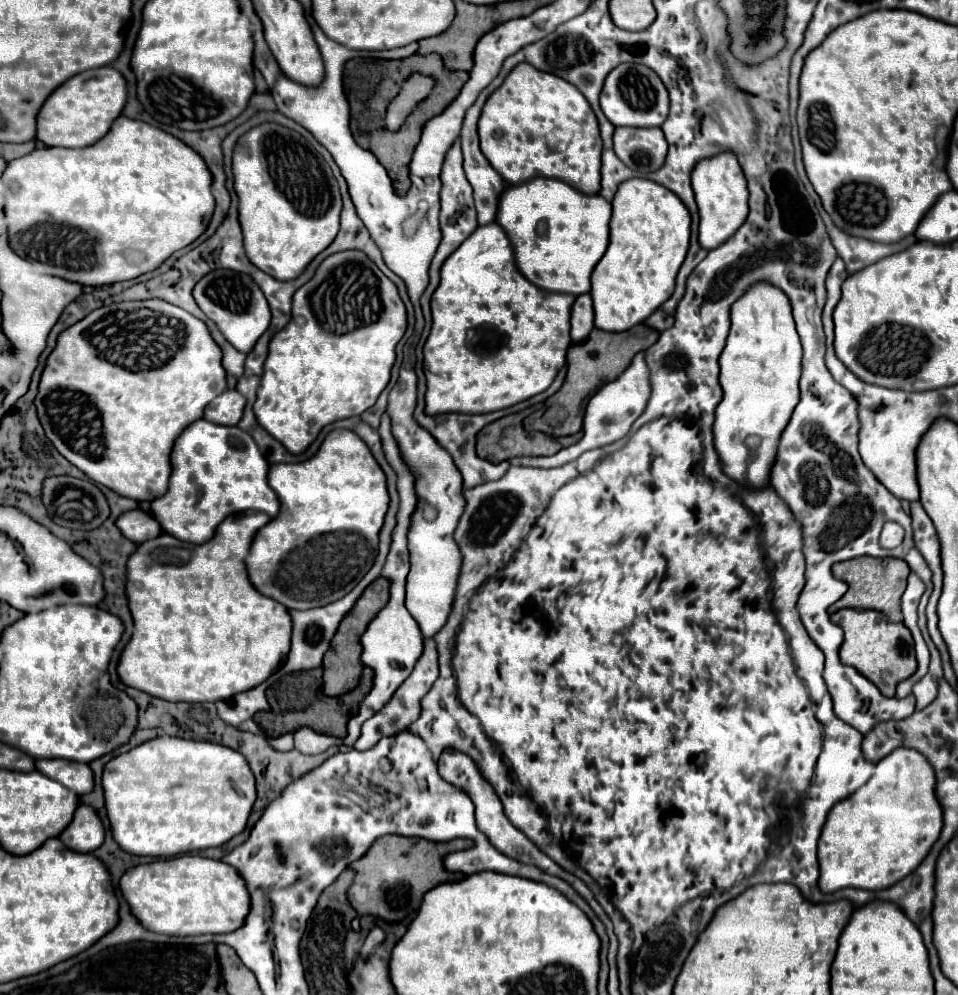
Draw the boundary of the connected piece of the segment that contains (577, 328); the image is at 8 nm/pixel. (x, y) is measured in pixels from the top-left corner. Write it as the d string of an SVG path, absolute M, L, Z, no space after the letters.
M581 294L575 298L571 308L571 340L583 342L593 330L593 304L589 294Z

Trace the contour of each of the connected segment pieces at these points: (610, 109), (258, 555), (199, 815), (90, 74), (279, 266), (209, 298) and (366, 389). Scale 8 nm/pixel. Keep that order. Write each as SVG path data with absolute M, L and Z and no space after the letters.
M619 64L609 72L601 90L601 110L613 126L661 126L669 112L669 94L661 78L643 64Z
M331 430L325 436L321 448L315 452L313 458L309 458L305 462L299 462L299 464L271 464L271 468L269 468L269 486L273 488L273 492L279 498L279 514L273 520L269 520L267 526L259 528L257 534L255 534L255 538L253 538L253 542L251 542L249 554L245 558L245 566L247 566L247 574L249 574L251 584L263 596L269 596L269 598L281 602L289 610L309 610L309 608L325 606L325 604L331 604L331 602L343 598L347 592L351 592L355 588L355 584L371 568L371 564L375 560L375 554L377 554L379 530L383 526L383 518L385 518L385 512L387 512L387 506L389 506L389 496L387 496L387 486L385 486L385 474L379 468L379 464L375 462L375 458L371 456L371 450L351 430Z
M159 736L141 746L111 758L101 776L105 810L115 842L137 856L177 856L211 846L223 846L229 838L243 832L253 802L257 798L255 778L241 752L207 742L207 756L195 748L199 740Z
M93 68L85 70L59 88L55 88L37 114L37 140L45 146L81 148L97 142L107 134L111 122L121 114L127 98L125 78L113 68Z
M263 122L251 128L243 142L247 148L235 146L233 150L233 176L235 192L239 198L239 222L243 230L243 244L249 260L263 272L279 278L293 280L305 266L325 250L339 232L339 214L343 208L339 184L329 168L329 164L317 156L309 142L295 130L289 130L275 122Z
M213 270L197 282L197 286L193 288L193 298L197 306L203 310L203 314L217 324L225 340L231 342L233 348L237 348L239 352L251 352L259 336L269 328L269 304L261 288L249 274L233 270Z
M343 250L343 252L335 252L331 256L327 256L321 266L317 268L315 276L305 284L301 286L295 296L293 296L293 314L291 314L291 320L289 324L279 330L271 342L269 342L269 352L267 352L267 360L263 364L263 374L261 374L261 380L259 380L259 388L257 388L257 400L253 404L253 412L255 412L255 418L257 422L275 438L279 440L291 454L301 454L319 434L319 430L335 420L341 420L341 418L351 418L351 416L359 416L363 414L367 408L371 408L377 400L377 396L381 394L381 390L387 386L389 378L391 378L391 366L395 362L395 346L397 342L401 340L401 336L405 334L405 328L407 328L407 310L405 310L405 304L397 292L397 286L375 266L375 262L369 260L367 254L363 254L361 250Z

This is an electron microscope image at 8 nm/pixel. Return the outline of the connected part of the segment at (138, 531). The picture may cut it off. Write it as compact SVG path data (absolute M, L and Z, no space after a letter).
M143 510L123 512L123 516L117 518L117 528L135 544L141 544L143 540L151 540L161 534L161 526L157 524L157 520Z

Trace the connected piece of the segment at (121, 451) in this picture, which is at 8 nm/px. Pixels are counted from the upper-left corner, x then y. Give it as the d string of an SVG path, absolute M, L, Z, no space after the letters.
M155 298L153 300L135 300L135 302L117 302L115 306L117 308L101 306L59 334L57 344L55 344L53 352L49 354L45 370L41 374L39 392L35 396L35 408L39 414L41 426L45 430L45 436L53 442L57 452L61 456L65 456L73 466L77 466L91 480L115 490L117 494L121 494L125 498L133 498L137 502L143 502L143 500L151 502L157 496L163 496L163 492L167 490L169 468L171 468L169 454L171 454L171 446L173 446L175 438L181 434L181 430L185 426L199 420L203 416L205 406L225 390L225 370L221 366L221 350L215 344L215 340L211 338L205 322L191 316L189 312L185 312L177 306L171 306L169 302L155 300Z

